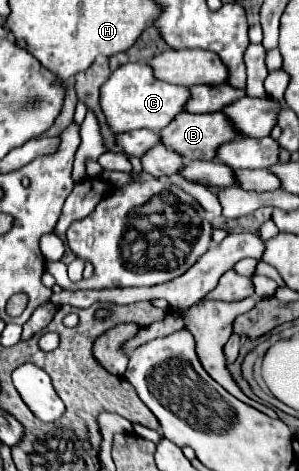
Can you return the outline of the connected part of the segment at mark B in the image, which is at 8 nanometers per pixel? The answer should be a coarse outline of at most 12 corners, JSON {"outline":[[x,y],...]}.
{"outline":[[181,113],[161,131],[185,159],[213,161],[241,139],[225,113]]}

